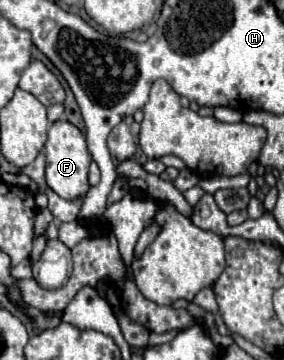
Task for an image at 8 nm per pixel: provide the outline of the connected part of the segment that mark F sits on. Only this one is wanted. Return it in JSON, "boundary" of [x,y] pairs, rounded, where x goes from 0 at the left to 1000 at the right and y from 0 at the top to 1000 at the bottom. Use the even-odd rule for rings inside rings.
{"boundary":[[[232,336],[190,342],[169,364],[155,419],[162,419],[162,514],[232,558],[296,547],[317,525],[310,464],[324,453],[324,431],[303,414],[303,381],[254,342]]]}

